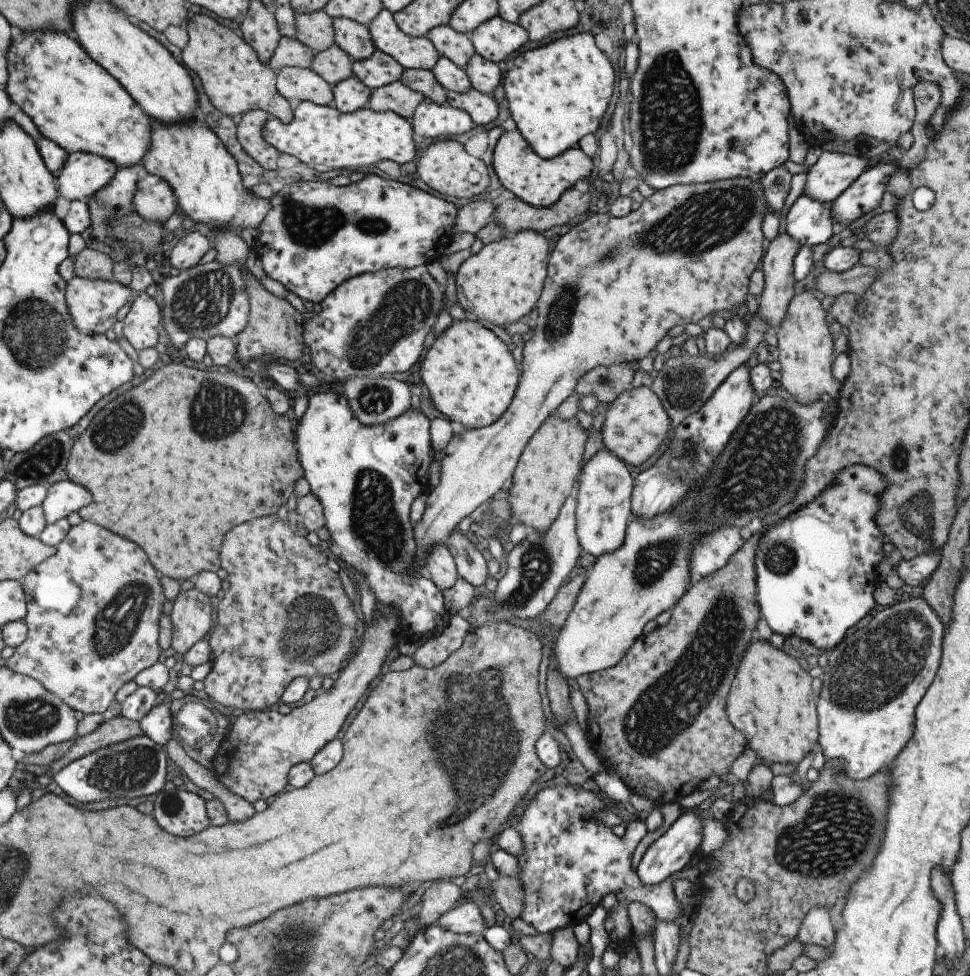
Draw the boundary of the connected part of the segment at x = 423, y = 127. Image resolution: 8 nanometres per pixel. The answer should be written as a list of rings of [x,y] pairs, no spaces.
[[[426,97],[417,104],[410,122],[413,132],[424,138],[458,136],[475,126],[470,115],[464,110],[450,106],[447,102],[436,104]]]

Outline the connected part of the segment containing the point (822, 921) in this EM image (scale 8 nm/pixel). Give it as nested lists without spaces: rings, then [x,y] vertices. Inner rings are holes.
[[[814,907],[802,921],[796,939],[805,945],[814,944],[822,948],[830,948],[834,944],[834,930],[830,922],[829,911],[822,907]]]

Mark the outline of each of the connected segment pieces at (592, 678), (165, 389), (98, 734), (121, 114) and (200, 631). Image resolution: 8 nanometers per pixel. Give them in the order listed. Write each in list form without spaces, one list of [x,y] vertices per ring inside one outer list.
[[[773,515],[758,523],[757,532],[752,535],[750,540],[744,541],[743,547],[729,558],[726,566],[723,566],[720,570],[705,576],[702,580],[690,586],[690,589],[675,604],[670,621],[665,626],[658,627],[651,633],[640,635],[632,643],[630,650],[614,666],[593,673],[583,674],[575,678],[588,706],[586,732],[588,742],[590,742],[594,752],[601,758],[606,769],[614,770],[628,785],[632,793],[649,798],[659,805],[679,802],[679,799],[682,797],[694,792],[694,790],[700,789],[702,782],[708,780],[711,776],[718,776],[720,778],[720,776],[728,774],[730,768],[732,768],[732,764],[734,764],[734,760],[748,748],[747,738],[742,731],[739,731],[729,721],[725,706],[732,681],[740,666],[740,659],[747,649],[748,642],[752,640],[752,632],[756,629],[757,622],[761,618],[760,607],[757,601],[757,588],[754,581],[757,574],[754,557],[757,546],[759,545],[759,538],[768,525],[773,525],[782,517],[785,516]]]
[[[168,360],[168,364],[160,366],[154,370],[147,379],[130,388],[130,390],[116,396],[108,402],[90,422],[86,432],[74,442],[70,462],[68,462],[67,473],[70,480],[75,483],[84,484],[92,494],[94,502],[86,508],[81,508],[78,514],[83,520],[96,522],[104,528],[134,540],[144,548],[148,554],[150,562],[156,566],[160,575],[170,576],[182,582],[193,579],[202,570],[212,570],[213,573],[221,568],[220,558],[214,558],[224,534],[242,522],[248,522],[252,518],[274,515],[278,508],[294,493],[294,486],[299,478],[304,477],[304,471],[300,464],[297,446],[295,444],[295,432],[292,431],[292,424],[287,415],[274,413],[268,400],[260,393],[256,381],[252,375],[240,374],[234,371],[220,370],[200,370],[195,367],[186,366],[182,362],[173,362]]]
[[[122,714],[118,715],[108,722],[102,723],[88,736],[78,739],[70,751],[60,760],[53,762],[50,767],[55,774],[84,755],[142,735],[144,735],[144,731],[139,721],[130,720]]]
[[[24,32],[20,40],[8,48],[8,84],[6,92],[10,100],[22,112],[26,112],[42,137],[55,142],[67,153],[92,153],[116,163],[119,168],[140,165],[149,147],[151,124],[148,116],[142,114],[132,96],[114,80],[102,66],[98,66],[80,44],[64,32]]]
[[[195,587],[178,594],[170,615],[173,626],[171,647],[175,652],[184,654],[211,632],[212,608],[210,596]]]

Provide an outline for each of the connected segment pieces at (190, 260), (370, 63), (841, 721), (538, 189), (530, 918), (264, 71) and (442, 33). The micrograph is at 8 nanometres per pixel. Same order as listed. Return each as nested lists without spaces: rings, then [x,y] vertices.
[[[199,231],[190,232],[176,244],[167,260],[170,261],[171,267],[183,271],[198,265],[202,256],[211,248],[206,236]]]
[[[375,50],[370,58],[353,60],[352,63],[353,74],[360,79],[362,84],[371,89],[398,81],[404,69],[395,58],[378,50]]]
[[[919,595],[874,611],[828,653],[829,662],[821,676],[822,691],[816,697],[818,749],[824,752],[826,761],[835,760],[839,774],[844,773],[851,779],[868,778],[888,766],[906,746],[914,734],[914,710],[926,694],[926,688],[934,682],[942,654],[942,638],[944,626],[940,618],[928,601]]]
[[[519,130],[505,131],[497,141],[493,154],[493,166],[504,188],[513,192],[516,197],[535,207],[552,206],[562,193],[572,188],[580,178],[588,178],[592,172],[592,158],[580,147],[574,146],[558,156],[543,159],[532,150],[528,141]]]
[[[569,784],[546,787],[537,792],[524,816],[515,825],[526,848],[526,853],[517,858],[522,868],[517,879],[525,894],[524,909],[518,918],[534,924],[538,932],[554,932],[586,921],[604,896],[615,894],[617,902],[608,911],[604,926],[612,941],[623,943],[633,935],[628,915],[630,902],[641,902],[652,908],[658,921],[677,919],[682,910],[674,895],[674,882],[686,878],[695,884],[700,883],[703,874],[717,870],[717,860],[701,854],[693,867],[684,867],[655,885],[643,883],[637,870],[632,868],[632,854],[646,836],[646,825],[632,821],[620,838],[610,827],[600,826],[594,820],[584,820],[582,817],[592,812],[610,811],[600,801],[602,794],[596,796],[594,791],[577,790],[576,786]]]
[[[208,14],[192,16],[184,28],[189,40],[181,52],[183,66],[198,74],[206,96],[222,114],[232,117],[234,114],[262,109],[282,122],[289,123],[292,120],[292,108],[277,89],[277,75],[260,62],[253,46],[239,32],[218,24]]]
[[[436,26],[425,37],[432,42],[440,55],[449,58],[456,66],[464,68],[475,52],[467,33],[458,32],[452,26]]]

